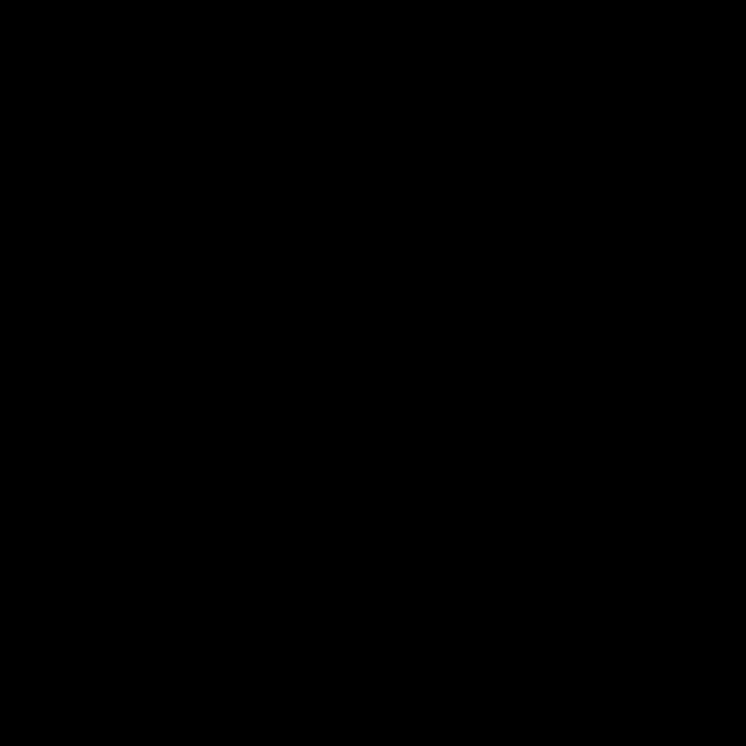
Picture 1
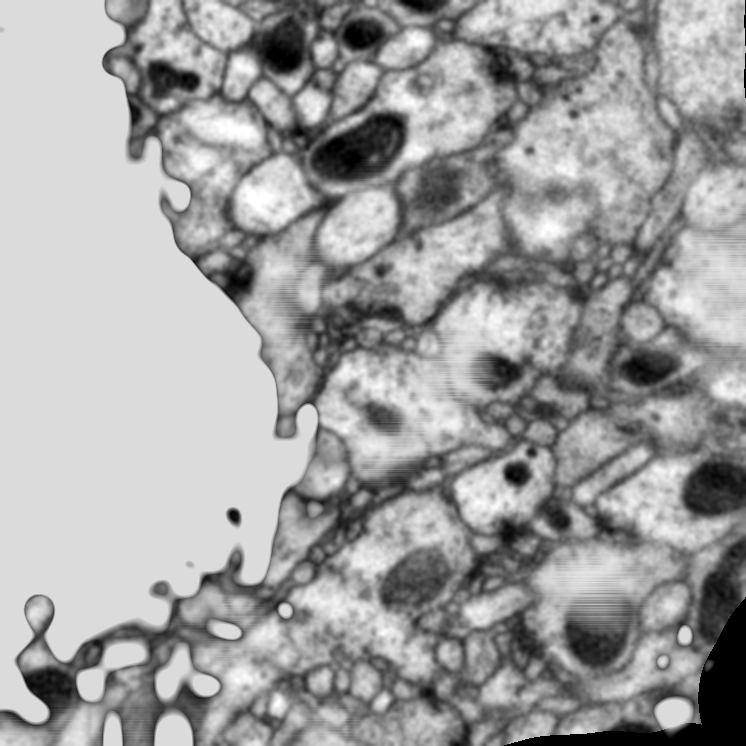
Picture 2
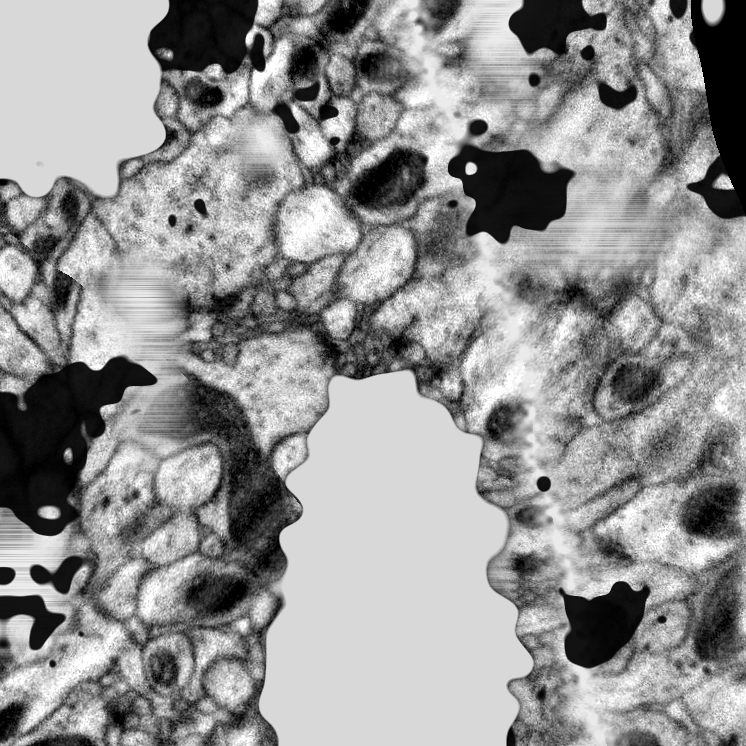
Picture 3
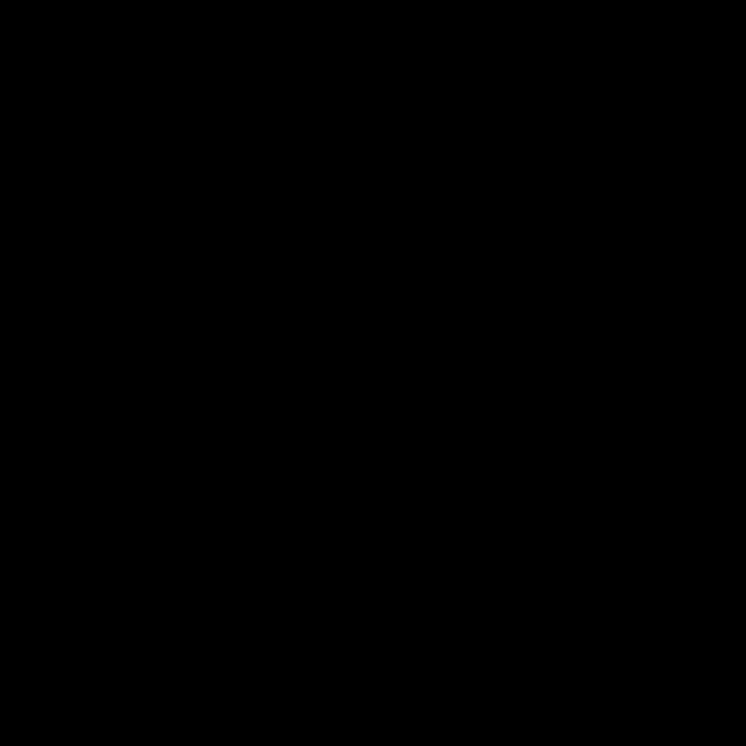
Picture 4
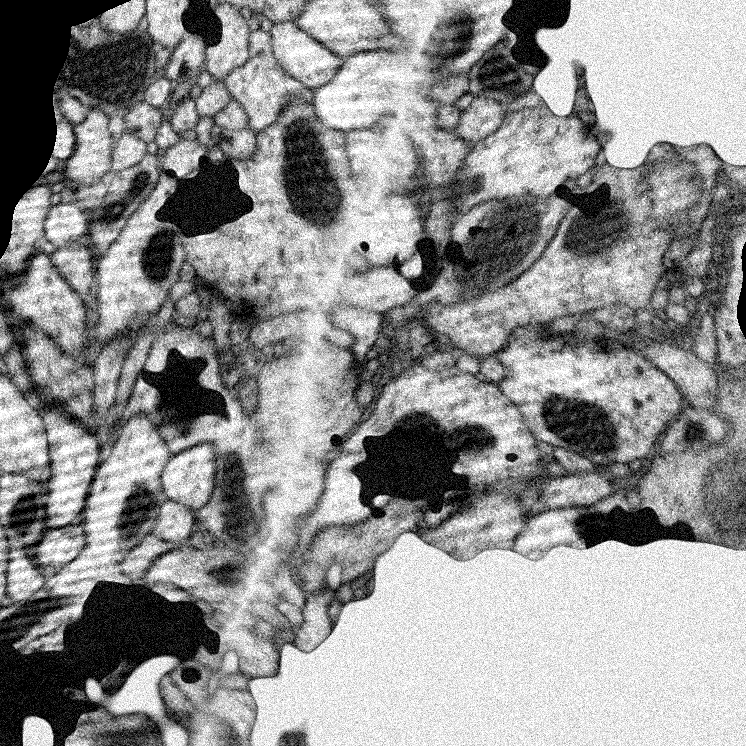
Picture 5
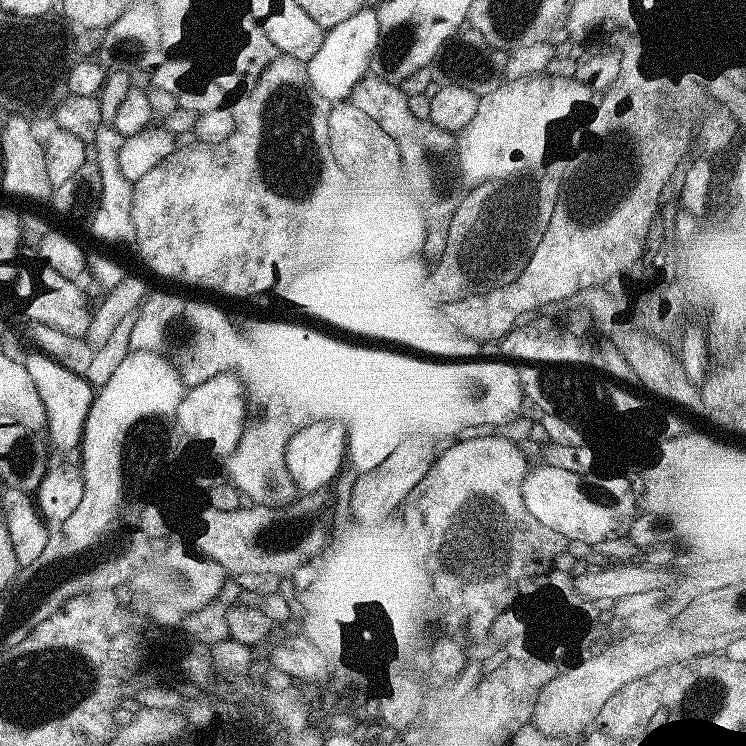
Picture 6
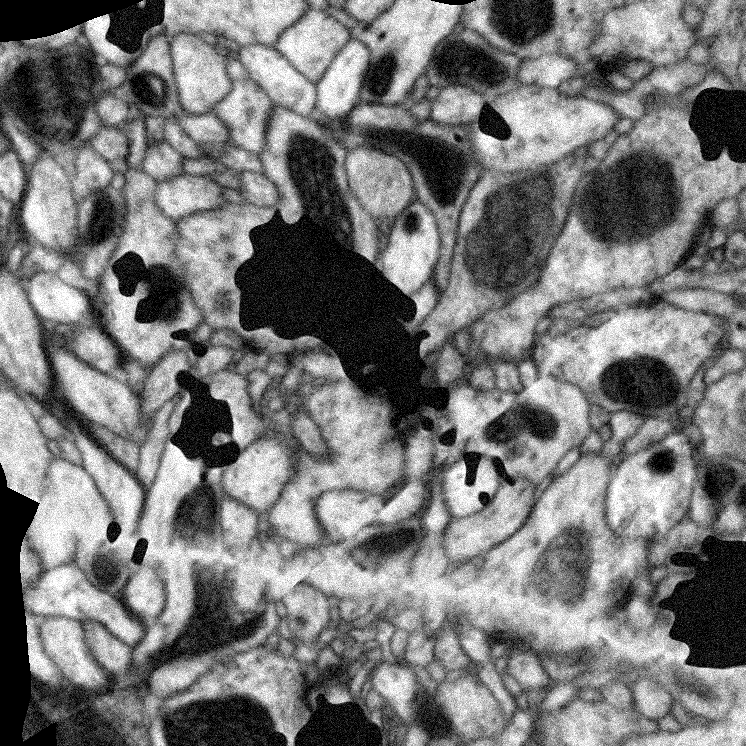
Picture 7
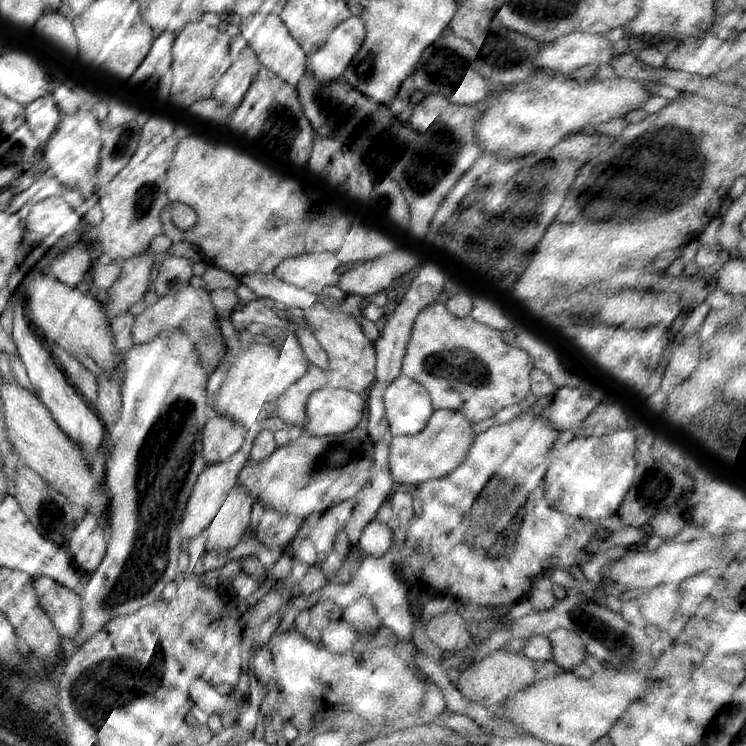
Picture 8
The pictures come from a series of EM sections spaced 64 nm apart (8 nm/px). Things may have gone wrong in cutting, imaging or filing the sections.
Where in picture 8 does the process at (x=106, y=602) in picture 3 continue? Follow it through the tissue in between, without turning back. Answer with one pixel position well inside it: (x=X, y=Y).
(x=212, y=491)

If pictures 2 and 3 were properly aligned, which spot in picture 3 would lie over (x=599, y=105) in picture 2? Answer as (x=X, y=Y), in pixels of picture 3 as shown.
(x=590, y=102)

